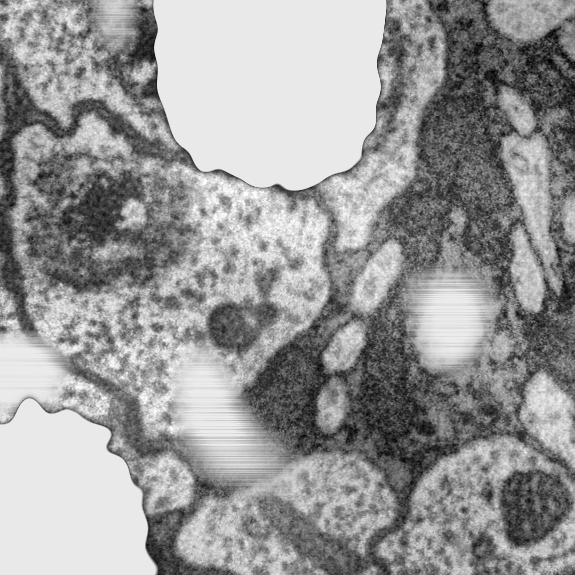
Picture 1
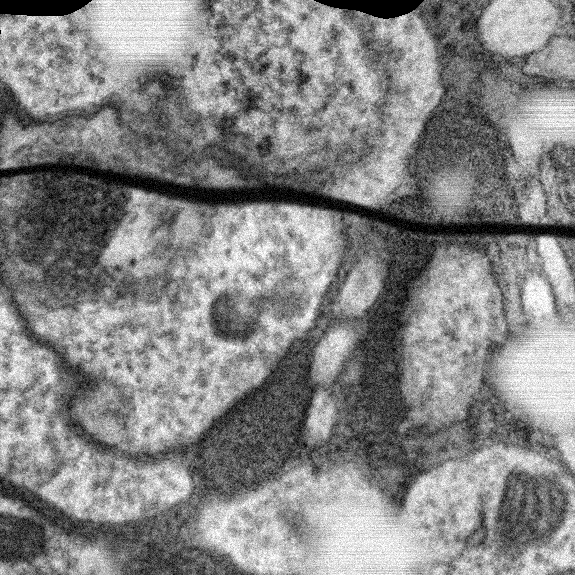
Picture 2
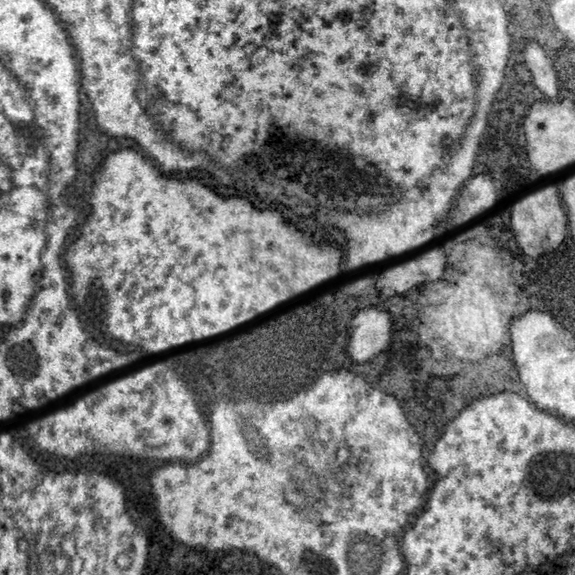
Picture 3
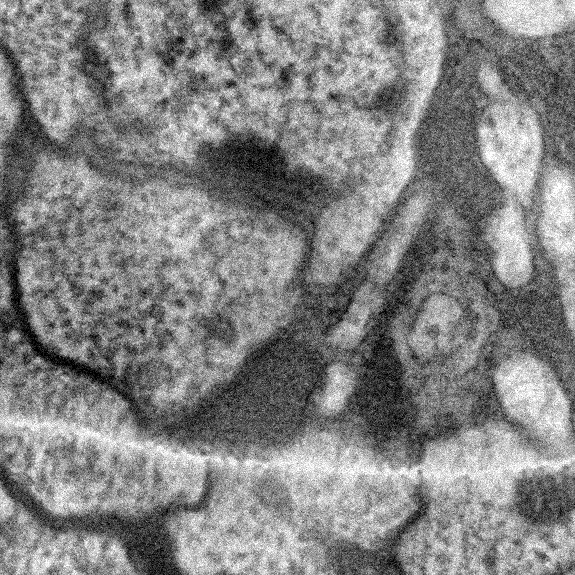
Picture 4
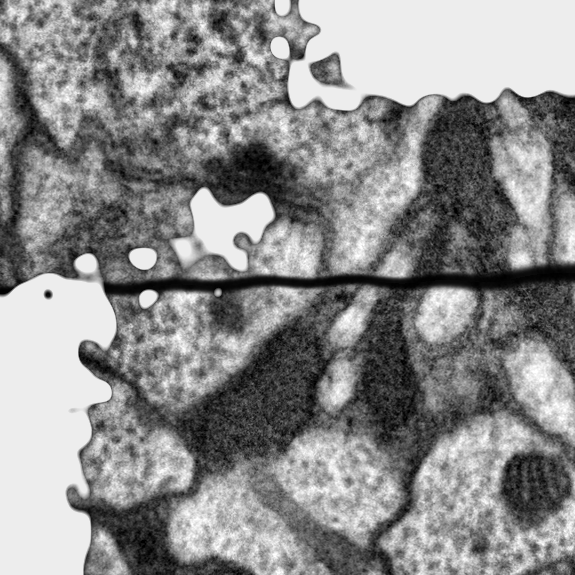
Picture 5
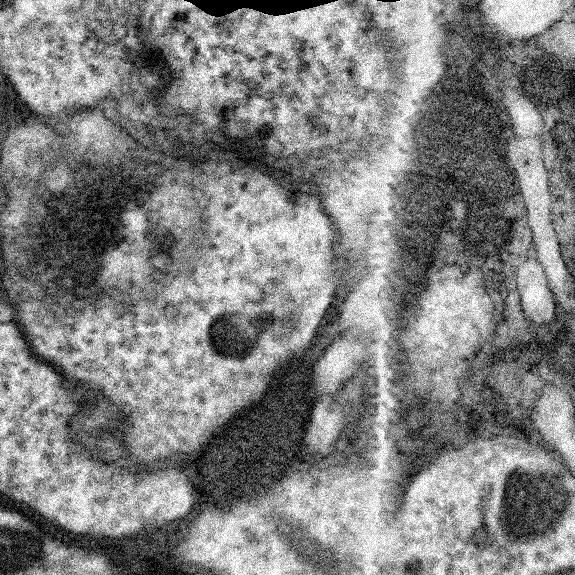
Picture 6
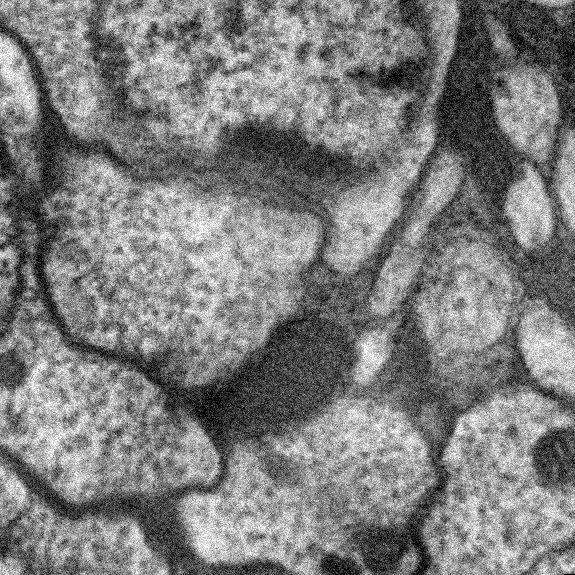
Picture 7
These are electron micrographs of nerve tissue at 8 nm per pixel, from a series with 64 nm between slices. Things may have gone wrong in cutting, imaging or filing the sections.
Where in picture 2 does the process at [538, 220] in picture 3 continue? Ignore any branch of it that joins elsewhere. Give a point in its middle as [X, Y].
[540, 308]

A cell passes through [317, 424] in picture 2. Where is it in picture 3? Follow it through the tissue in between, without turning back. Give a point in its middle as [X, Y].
[369, 334]

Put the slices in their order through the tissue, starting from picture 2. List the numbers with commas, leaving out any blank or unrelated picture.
2, 6, 1, 5, 4, 7, 3

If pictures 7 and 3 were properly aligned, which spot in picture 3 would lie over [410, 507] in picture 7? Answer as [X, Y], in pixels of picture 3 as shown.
[393, 511]

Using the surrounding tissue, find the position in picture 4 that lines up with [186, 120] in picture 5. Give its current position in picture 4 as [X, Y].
[176, 105]

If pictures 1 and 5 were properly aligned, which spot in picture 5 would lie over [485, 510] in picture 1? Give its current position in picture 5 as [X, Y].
[484, 498]

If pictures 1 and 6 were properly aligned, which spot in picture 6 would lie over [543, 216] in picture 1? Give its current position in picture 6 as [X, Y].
[544, 209]

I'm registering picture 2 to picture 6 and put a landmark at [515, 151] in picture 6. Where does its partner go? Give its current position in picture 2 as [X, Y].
[513, 173]

